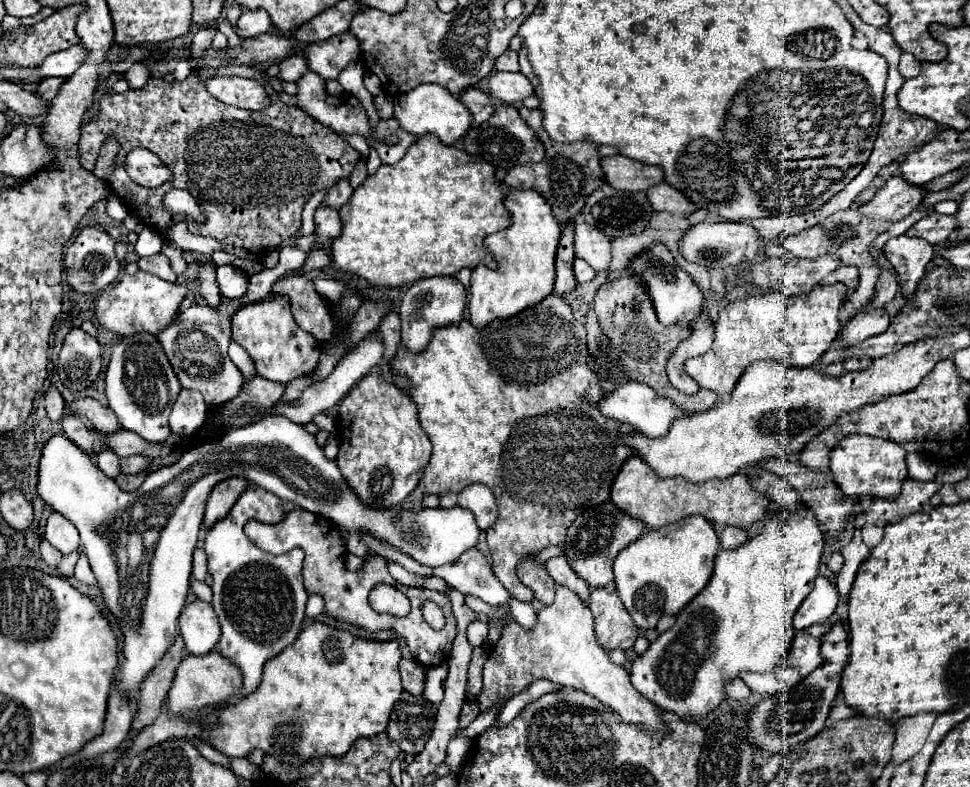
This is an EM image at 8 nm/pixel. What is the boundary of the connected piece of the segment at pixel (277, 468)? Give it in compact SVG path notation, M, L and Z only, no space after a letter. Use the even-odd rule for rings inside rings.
M267 414L253 424L233 428L223 436L189 448L175 464L151 472L135 492L123 492L115 480L105 476L69 438L53 436L41 454L37 492L47 506L71 520L81 534L81 546L99 582L103 600L123 632L123 662L113 688L127 698L133 698L145 676L159 664L177 636L177 618L187 600L193 550L197 546L203 508L211 488L219 480L241 476L243 472L251 484L277 494L281 500L295 502L303 510L331 518L349 532L367 530L413 556L423 566L455 562L465 550L473 548L479 538L473 512L461 506L449 510L423 508L421 512L363 508L347 488L337 464L323 456L315 436L281 414ZM135 504L151 504L151 512L143 512L143 526L147 524L151 526L151 532L155 532L151 534L151 570L147 550L135 550L131 562L127 554L129 530L131 536L141 532L131 512ZM117 522L125 522L127 530L115 528L119 526Z

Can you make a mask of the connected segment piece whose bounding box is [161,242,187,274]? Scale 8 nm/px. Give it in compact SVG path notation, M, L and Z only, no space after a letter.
M163 242L163 248L161 248L161 254L165 254L169 260L171 260L171 266L177 274L183 274L185 272L185 258L183 258L183 250L179 246L175 246L173 242Z

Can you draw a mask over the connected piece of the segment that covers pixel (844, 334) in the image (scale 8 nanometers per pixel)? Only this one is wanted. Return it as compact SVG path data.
M877 308L861 310L855 318L851 318L841 328L841 334L839 334L837 342L843 348L845 346L855 346L855 344L861 344L863 340L867 340L869 336L885 332L887 326L889 326L889 314L885 310L877 310Z

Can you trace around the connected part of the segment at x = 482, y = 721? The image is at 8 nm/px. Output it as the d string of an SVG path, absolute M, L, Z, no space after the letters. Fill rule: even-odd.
M491 708L491 712L479 714L467 728L457 728L455 736L461 736L461 738L477 738L481 732L485 732L485 730L493 724L497 710L499 710L499 708Z

